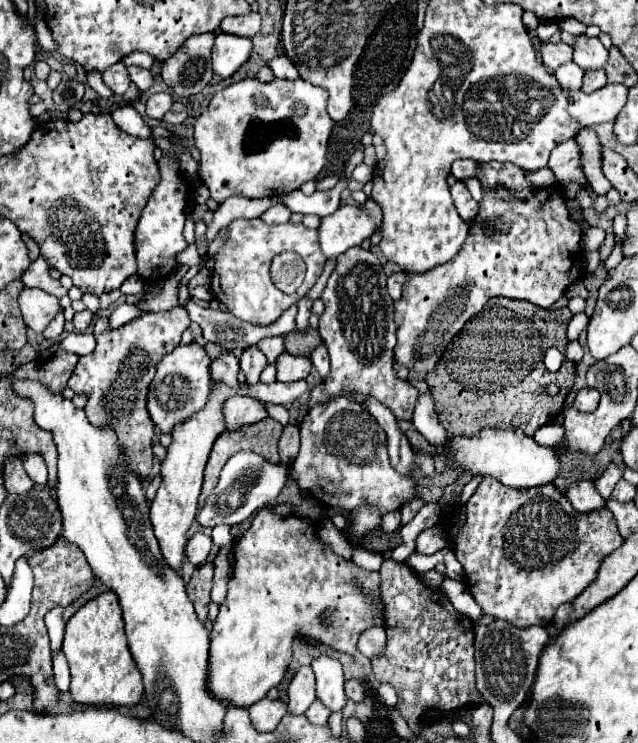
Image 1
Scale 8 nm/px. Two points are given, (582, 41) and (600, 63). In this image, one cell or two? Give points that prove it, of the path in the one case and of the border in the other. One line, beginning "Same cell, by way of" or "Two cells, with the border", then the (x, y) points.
Same cell, by way of (582, 44), (594, 47)

